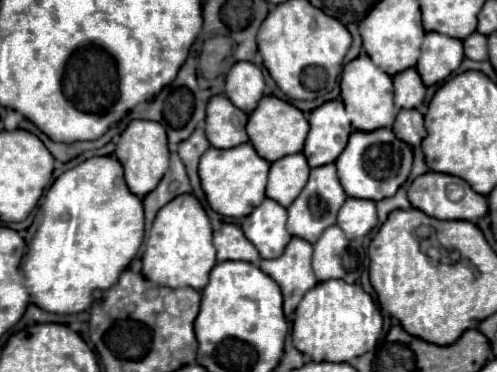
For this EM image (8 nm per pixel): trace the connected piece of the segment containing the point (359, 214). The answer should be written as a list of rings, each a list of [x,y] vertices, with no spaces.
[[[347,198],[337,216],[337,226],[347,234],[349,240],[367,236],[377,222],[377,208],[371,200]]]

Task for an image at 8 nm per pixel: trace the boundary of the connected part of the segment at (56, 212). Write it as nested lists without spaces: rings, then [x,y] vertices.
[[[95,156],[95,158],[89,158],[89,160],[81,162],[79,166],[71,168],[71,170],[63,172],[53,182],[53,186],[49,188],[49,192],[45,194],[45,200],[39,206],[39,212],[37,212],[35,222],[28,229],[21,231],[15,230],[15,232],[19,232],[19,236],[25,242],[25,252],[21,256],[19,272],[23,276],[23,284],[25,284],[27,292],[29,292],[29,304],[27,304],[27,307],[30,304],[37,304],[39,308],[43,308],[47,312],[53,312],[53,314],[79,314],[79,312],[85,312],[85,310],[89,310],[93,306],[93,302],[97,300],[95,298],[97,292],[105,292],[105,290],[109,290],[117,282],[119,274],[129,266],[129,262],[139,252],[139,246],[143,242],[143,203],[139,198],[135,198],[135,194],[131,194],[127,190],[127,184],[123,182],[123,166],[119,166],[119,162],[115,158],[111,158],[111,156]]]

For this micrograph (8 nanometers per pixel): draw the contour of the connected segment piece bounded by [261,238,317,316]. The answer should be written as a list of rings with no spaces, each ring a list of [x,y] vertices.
[[[293,238],[279,258],[261,260],[261,270],[283,290],[285,316],[291,316],[303,294],[317,284],[317,278],[313,278],[311,256],[313,246],[303,242],[303,238]]]

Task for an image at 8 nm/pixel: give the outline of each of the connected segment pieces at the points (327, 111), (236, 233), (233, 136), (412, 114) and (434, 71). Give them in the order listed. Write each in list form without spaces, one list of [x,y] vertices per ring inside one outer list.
[[[331,100],[315,108],[309,114],[309,124],[311,124],[311,130],[303,148],[303,154],[307,156],[309,166],[317,168],[317,166],[335,162],[337,156],[347,146],[349,134],[353,132],[353,126],[347,118],[343,102]]]
[[[223,224],[221,230],[217,230],[213,234],[213,244],[217,248],[217,260],[245,260],[251,264],[257,264],[259,252],[255,250],[255,246],[251,246],[251,242],[247,242],[245,234],[241,232],[241,228],[237,224]]]
[[[223,94],[213,96],[209,100],[209,104],[207,104],[207,120],[205,122],[207,122],[205,134],[207,134],[207,140],[211,142],[213,148],[227,150],[227,148],[235,148],[239,144],[249,142],[247,132],[245,132],[247,114],[237,110]]]
[[[401,110],[393,124],[393,132],[399,140],[411,146],[419,146],[421,140],[427,136],[423,126],[423,116],[417,110]]]
[[[425,34],[421,56],[417,62],[419,76],[425,86],[433,86],[449,78],[463,62],[463,44],[457,38],[447,38],[443,34]]]

